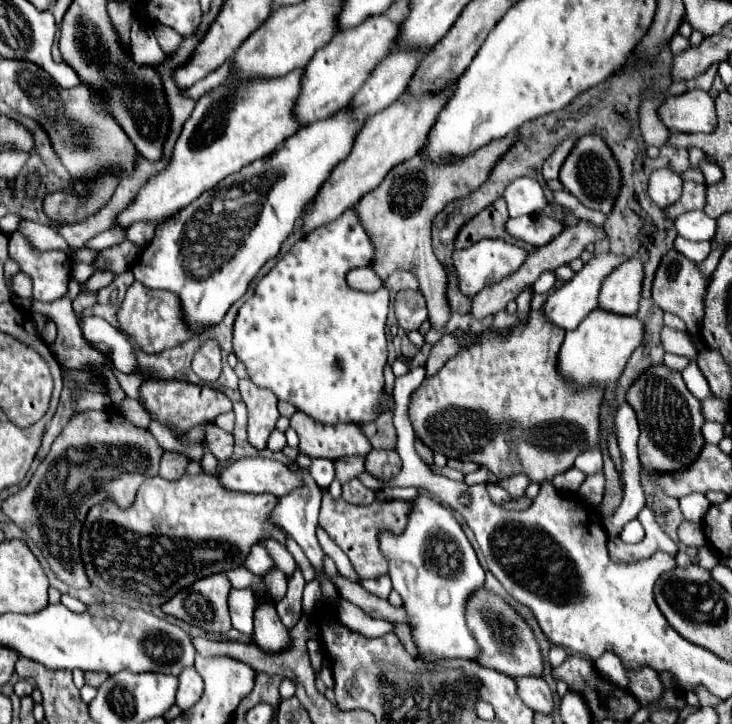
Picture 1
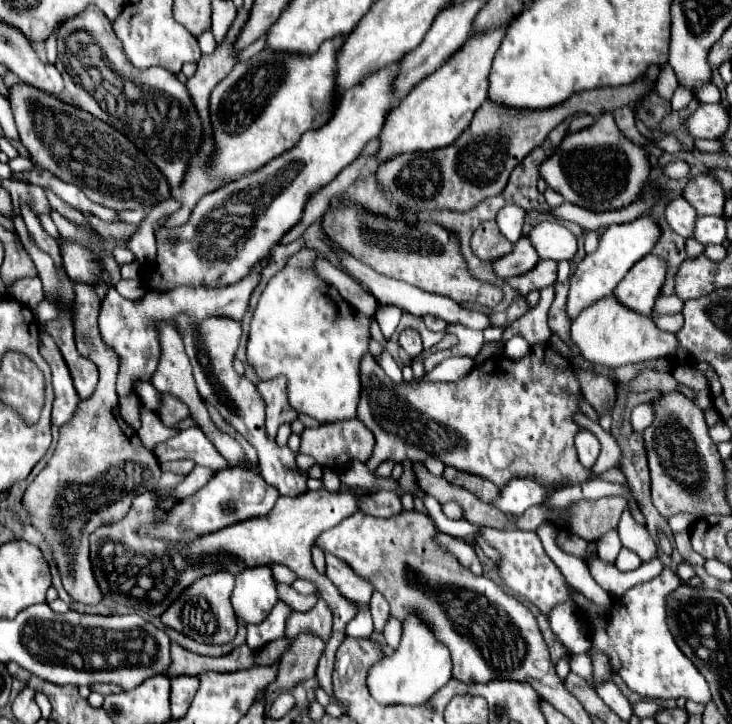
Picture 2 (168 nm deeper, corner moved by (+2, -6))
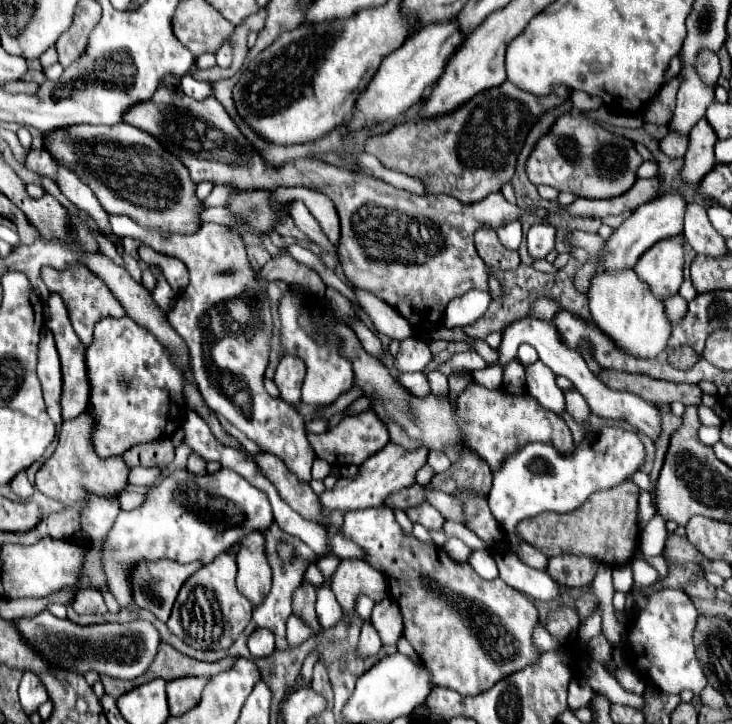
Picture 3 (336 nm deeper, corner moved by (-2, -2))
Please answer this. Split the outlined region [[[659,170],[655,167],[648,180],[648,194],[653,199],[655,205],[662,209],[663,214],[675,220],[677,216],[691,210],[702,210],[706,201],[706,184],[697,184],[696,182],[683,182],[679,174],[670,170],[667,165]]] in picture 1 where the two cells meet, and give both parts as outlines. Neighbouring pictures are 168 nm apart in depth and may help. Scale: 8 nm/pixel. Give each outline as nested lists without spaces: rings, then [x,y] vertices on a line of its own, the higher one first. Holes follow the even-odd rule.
[[[667,165],[663,167],[661,170],[655,167],[648,180],[648,194],[659,209],[666,208],[679,200],[684,185],[679,174],[670,170]]]
[[[685,181],[682,186],[682,193],[674,204],[662,209],[663,214],[675,220],[677,216],[691,210],[702,210],[706,201],[706,184]]]

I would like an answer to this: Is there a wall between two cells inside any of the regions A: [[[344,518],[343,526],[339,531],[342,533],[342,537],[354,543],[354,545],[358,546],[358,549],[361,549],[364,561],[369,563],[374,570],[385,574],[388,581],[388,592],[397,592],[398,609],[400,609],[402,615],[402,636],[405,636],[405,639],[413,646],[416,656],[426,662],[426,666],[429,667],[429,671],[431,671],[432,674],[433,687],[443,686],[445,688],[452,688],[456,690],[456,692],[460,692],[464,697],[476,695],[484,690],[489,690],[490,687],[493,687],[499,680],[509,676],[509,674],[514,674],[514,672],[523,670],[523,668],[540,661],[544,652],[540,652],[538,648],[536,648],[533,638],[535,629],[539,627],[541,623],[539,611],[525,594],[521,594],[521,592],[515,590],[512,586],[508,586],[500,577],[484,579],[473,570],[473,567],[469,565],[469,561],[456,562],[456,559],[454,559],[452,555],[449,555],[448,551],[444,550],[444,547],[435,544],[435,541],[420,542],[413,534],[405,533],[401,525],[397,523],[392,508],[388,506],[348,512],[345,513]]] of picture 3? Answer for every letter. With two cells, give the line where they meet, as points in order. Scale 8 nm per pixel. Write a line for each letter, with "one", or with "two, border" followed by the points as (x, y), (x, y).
A: one

